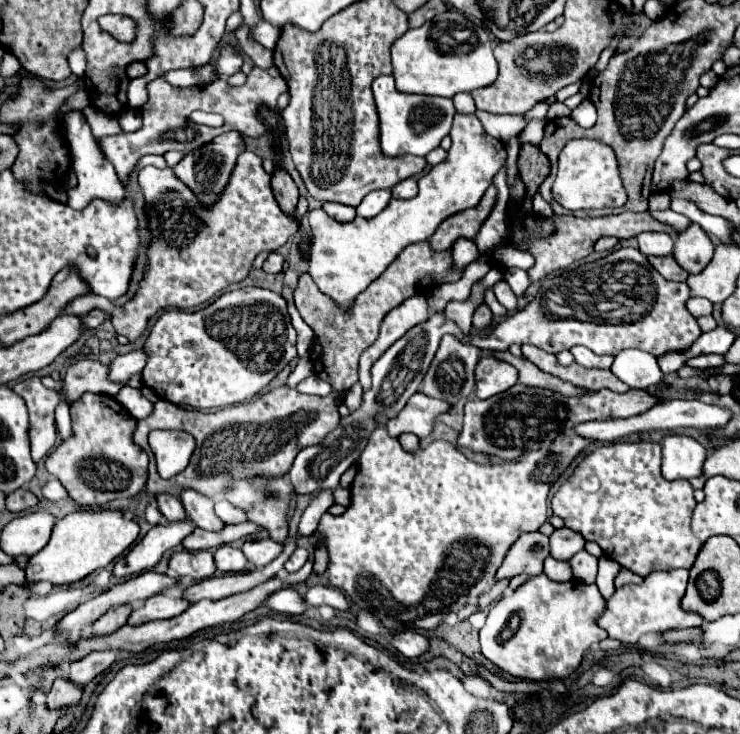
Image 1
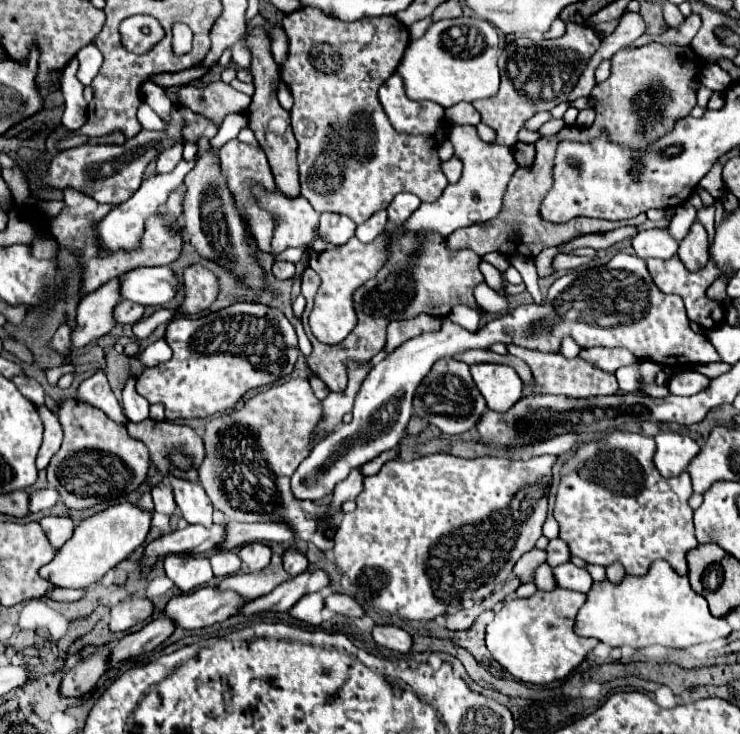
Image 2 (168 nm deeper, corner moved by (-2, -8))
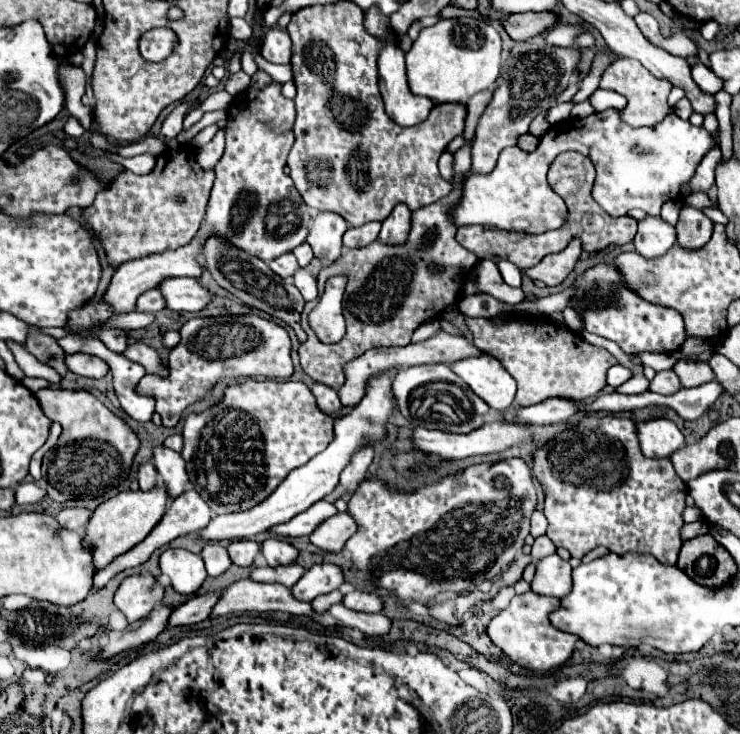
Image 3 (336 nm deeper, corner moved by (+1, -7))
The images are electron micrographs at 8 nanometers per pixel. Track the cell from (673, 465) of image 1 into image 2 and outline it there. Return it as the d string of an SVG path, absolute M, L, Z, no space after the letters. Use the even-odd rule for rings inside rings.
M661 432L655 436L655 442L657 442L657 452L653 462L661 472L661 476L665 478L683 474L689 462L699 452L699 446L695 440L677 432Z

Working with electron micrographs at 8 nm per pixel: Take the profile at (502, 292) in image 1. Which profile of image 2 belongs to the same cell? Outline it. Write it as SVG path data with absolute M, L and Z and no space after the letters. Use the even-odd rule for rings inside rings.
M485 282L475 288L475 300L485 312L507 312L507 296L489 288Z

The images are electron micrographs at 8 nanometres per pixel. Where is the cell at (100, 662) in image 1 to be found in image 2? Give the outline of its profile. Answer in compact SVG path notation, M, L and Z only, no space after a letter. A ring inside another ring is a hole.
M157 618L153 622L149 622L145 628L141 628L135 634L127 634L121 638L121 642L117 646L113 646L111 650L111 658L107 660L109 670L113 670L121 660L139 656L143 652L149 652L153 648L157 648L161 642L165 642L171 632L175 630L175 626L171 626L169 620L165 618Z

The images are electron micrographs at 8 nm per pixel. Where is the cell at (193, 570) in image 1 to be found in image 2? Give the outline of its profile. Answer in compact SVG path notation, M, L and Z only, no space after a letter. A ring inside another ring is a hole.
M169 554L165 558L165 572L175 582L181 592L191 592L205 586L211 578L211 564L207 558L187 556L187 554Z

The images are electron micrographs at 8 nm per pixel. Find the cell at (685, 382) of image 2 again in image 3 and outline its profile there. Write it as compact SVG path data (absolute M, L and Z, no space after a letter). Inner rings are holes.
M660 371L656 373L656 377L650 381L650 391L656 391L656 393L664 393L664 395L670 395L674 393L680 385L678 377L674 371Z

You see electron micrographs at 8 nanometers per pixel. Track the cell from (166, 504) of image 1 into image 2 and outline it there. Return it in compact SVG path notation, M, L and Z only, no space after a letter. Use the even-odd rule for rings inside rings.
M161 482L159 486L155 486L151 490L151 496L153 496L153 502L155 502L155 510L161 512L161 514L167 514L167 516L173 516L177 506L175 506L175 498L173 498L173 490L169 486L169 482Z

